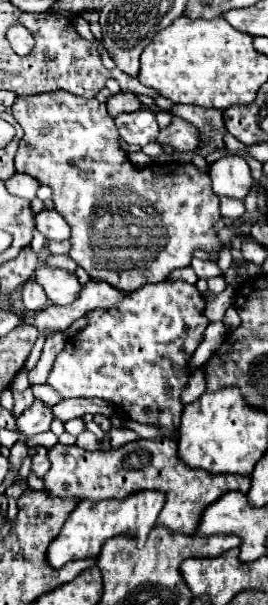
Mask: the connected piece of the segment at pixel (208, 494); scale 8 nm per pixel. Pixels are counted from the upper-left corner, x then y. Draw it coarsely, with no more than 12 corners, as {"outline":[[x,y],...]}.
{"outline":[[176,438],[118,450],[54,446],[50,496],[126,498],[160,490],[156,524],[194,532],[212,502],[250,476],[178,460]]}

